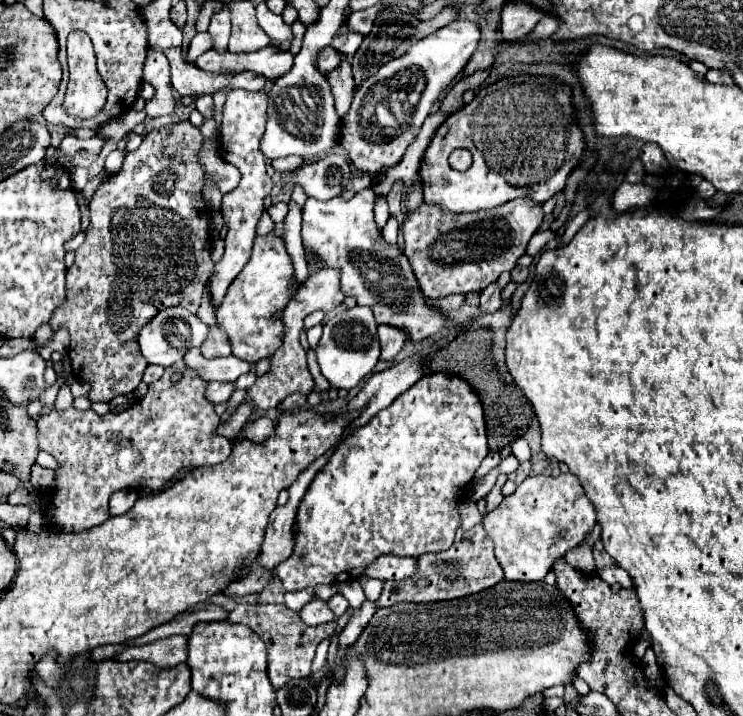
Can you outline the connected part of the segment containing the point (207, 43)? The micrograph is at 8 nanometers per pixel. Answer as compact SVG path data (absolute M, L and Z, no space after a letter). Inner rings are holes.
M201 32L201 34L197 34L197 36L193 38L193 42L191 42L189 50L187 50L187 56L189 56L191 60L195 60L195 58L199 58L201 52L207 52L209 48L211 48L211 38L209 38L207 32Z

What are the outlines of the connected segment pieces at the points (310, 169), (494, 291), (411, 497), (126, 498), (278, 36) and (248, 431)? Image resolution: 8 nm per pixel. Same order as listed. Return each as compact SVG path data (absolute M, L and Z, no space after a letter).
M339 154L325 156L319 162L303 162L297 170L281 174L283 186L289 184L301 186L309 198L317 198L317 200L335 198L337 194L341 194L341 190L347 186L349 180L351 180L349 162Z
M491 282L485 290L481 290L481 308L483 312L495 312L501 306L501 288L497 282Z
M425 374L417 384L413 384L407 392L403 392L389 408L381 410L377 416L373 416L373 420L369 424L357 428L345 442L341 442L335 448L333 456L329 458L325 468L315 476L315 480L311 482L307 494L303 496L303 500L299 504L297 518L295 518L295 548L293 548L293 554L287 560L283 560L275 566L275 570L273 570L275 576L279 576L285 590L295 592L295 590L313 588L315 584L333 584L333 582L353 580L353 578L361 576L363 570L369 564L373 564L379 556L385 556L385 554L419 556L419 554L425 554L425 552L447 550L453 544L455 530L459 528L459 516L453 508L453 502L459 500L461 496L465 496L477 466L483 462L483 458L487 454L489 454L489 448L487 448L483 408L481 408L481 402L479 402L475 390L469 384L461 382L461 378L455 378L455 376L449 376L449 374Z
M121 490L112 494L109 500L109 513L111 516L125 514L137 500L135 490Z
M265 2L257 4L257 22L265 30L271 40L291 40L291 28L281 20L281 16L273 14Z
M267 416L255 418L247 428L245 428L245 438L251 442L265 442L269 436L275 434L275 424Z

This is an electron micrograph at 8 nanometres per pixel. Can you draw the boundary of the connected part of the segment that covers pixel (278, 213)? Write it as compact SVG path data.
M277 202L277 204L273 204L267 212L269 212L269 216L273 218L273 222L275 224L279 224L279 222L283 222L283 218L287 216L287 204L283 204L283 202Z

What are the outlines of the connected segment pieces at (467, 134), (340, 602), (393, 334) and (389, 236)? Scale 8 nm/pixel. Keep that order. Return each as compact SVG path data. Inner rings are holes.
M541 64L533 74L519 74L497 84L477 90L475 98L453 112L435 132L419 166L423 202L451 212L477 212L515 198L533 198L533 202L547 202L551 196L565 188L569 172L579 164L583 152L583 132L575 126L571 92L561 78L563 70L555 64ZM455 148L473 152L473 164L467 172L457 172L449 166L447 158Z
M335 594L335 596L331 596L331 600L327 602L327 606L333 610L335 616L343 616L345 610L347 610L347 606L349 606L349 602L341 594Z
M379 326L379 342L381 342L379 360L389 362L401 352L405 344L405 334L401 334L401 330L393 330L393 326Z
M391 216L389 222L387 222L385 228L383 228L383 238L389 240L391 244L395 244L395 242L397 242L397 230L399 230L399 224L397 224L395 216Z

